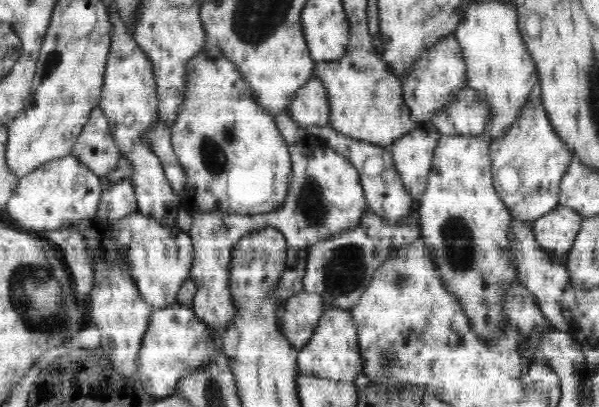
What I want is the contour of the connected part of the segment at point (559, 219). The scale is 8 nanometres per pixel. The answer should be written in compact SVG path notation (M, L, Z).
M558 204L546 215L535 219L532 232L536 242L553 255L555 261L566 262L582 220L576 211Z

